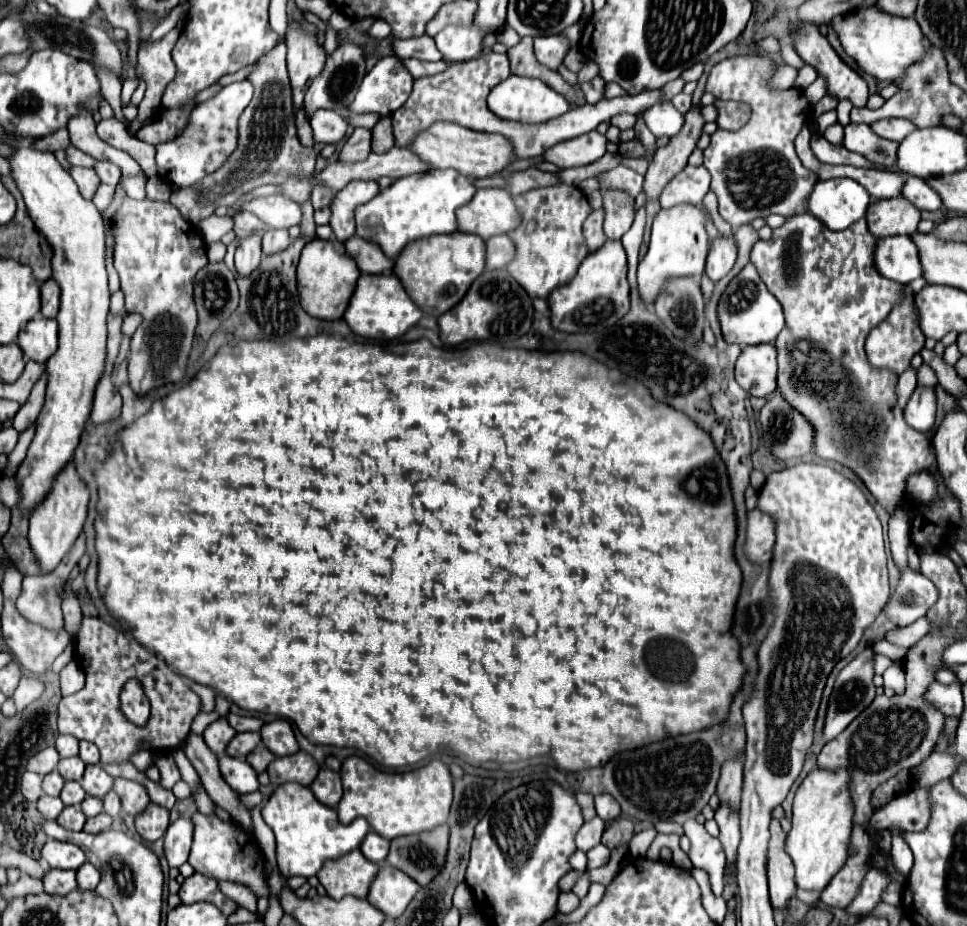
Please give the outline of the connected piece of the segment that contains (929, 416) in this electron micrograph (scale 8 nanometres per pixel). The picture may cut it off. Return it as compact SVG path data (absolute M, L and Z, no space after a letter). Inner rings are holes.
M917 388L903 410L905 422L917 430L927 432L935 424L935 392L933 388Z

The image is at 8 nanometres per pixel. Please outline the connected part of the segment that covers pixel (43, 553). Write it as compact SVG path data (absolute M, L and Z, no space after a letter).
M69 462L69 466L65 466L63 472L55 478L55 484L47 494L45 502L41 502L29 518L27 540L35 554L35 562L43 574L55 570L59 562L65 558L65 554L71 550L71 546L75 544L77 536L81 534L83 522L87 518L87 502L89 502L87 486L75 472L75 466Z

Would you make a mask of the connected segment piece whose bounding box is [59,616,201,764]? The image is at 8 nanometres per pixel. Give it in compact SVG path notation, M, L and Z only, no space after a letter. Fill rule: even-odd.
M83 616L79 632L75 634L75 652L77 662L87 676L87 684L83 690L59 702L61 734L71 734L79 740L97 744L103 764L129 762L139 750L173 752L181 748L201 706L199 696L181 676L171 672L171 668L161 658L145 650L129 634L95 616ZM131 678L141 682L143 692L151 702L151 718L145 726L135 726L121 710L119 694L125 682Z

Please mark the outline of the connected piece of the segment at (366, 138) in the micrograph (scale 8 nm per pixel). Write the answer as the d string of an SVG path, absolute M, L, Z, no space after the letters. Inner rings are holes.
M355 128L353 134L349 136L349 140L345 142L343 150L339 152L339 160L357 162L357 160L367 158L369 152L371 152L371 130Z

